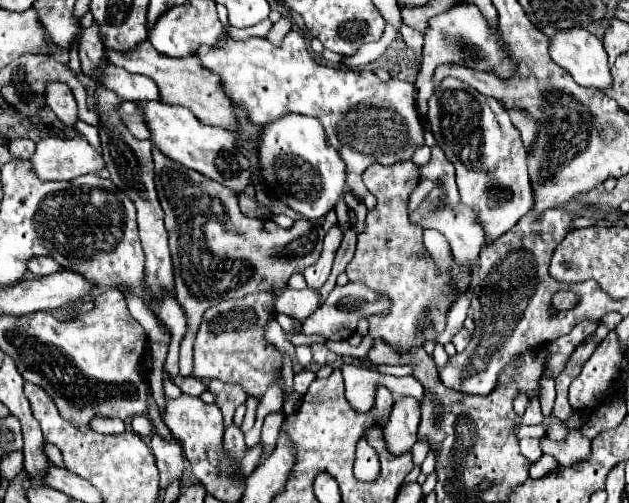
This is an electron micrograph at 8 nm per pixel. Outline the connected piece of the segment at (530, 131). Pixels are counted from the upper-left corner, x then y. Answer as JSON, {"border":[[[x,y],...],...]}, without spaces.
{"border":[[[510,108],[510,118],[512,124],[520,130],[520,138],[526,150],[532,148],[534,140],[536,140],[536,130],[538,130],[538,120],[530,120],[524,112],[518,112],[516,108]]]}

